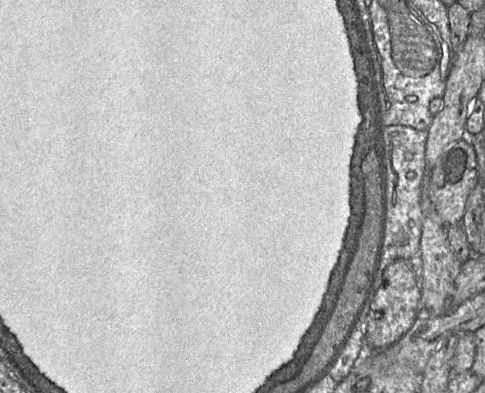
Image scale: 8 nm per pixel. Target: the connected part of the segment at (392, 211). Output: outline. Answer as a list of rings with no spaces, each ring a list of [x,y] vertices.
[[[404,125],[384,127],[386,152],[386,216],[384,238],[377,273],[383,273],[396,260],[408,259],[420,264],[422,234],[421,187],[425,169],[427,130]]]

